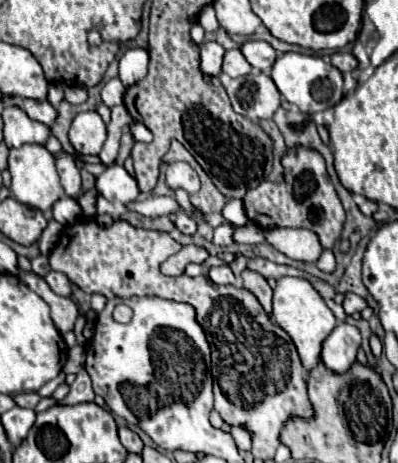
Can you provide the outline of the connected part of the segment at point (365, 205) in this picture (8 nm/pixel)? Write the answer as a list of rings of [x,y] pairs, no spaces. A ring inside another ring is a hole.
[[[353,196],[355,204],[359,206],[359,210],[365,214],[365,216],[371,216],[375,210],[377,210],[377,204],[373,200],[367,200],[365,196]]]

